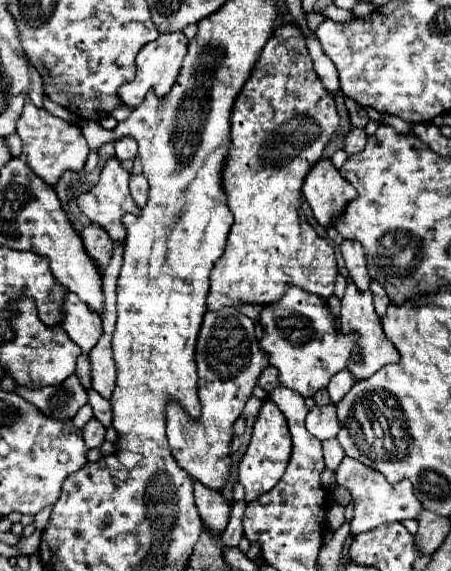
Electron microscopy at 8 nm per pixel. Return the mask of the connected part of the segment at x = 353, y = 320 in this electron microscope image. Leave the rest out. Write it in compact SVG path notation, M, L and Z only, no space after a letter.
M351 278L347 280L347 292L345 292L345 298L341 300L341 332L343 334L355 332L359 336L357 346L353 348L353 354L347 364L347 370L351 372L355 382L373 376L377 372L377 368L383 368L385 364L399 362L399 352L393 348L393 344L389 344L389 340L385 338L385 332L381 328L381 320L377 320L377 314L375 314L373 302L371 302L371 292L369 290L359 292L357 286L351 282Z

